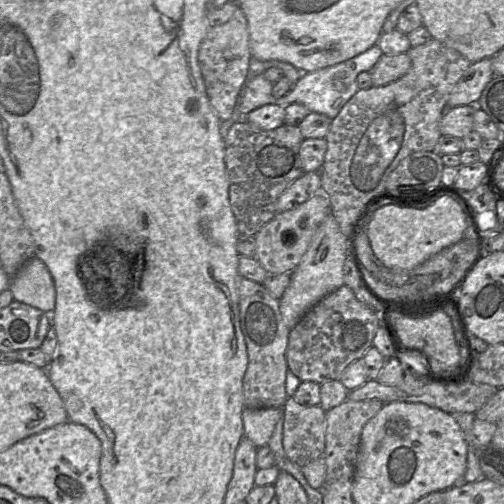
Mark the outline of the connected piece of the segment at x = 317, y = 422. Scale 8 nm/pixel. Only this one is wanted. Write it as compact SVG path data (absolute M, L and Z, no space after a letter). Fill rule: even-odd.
M288 397L283 406L283 448L286 456L303 473L308 484L316 490L325 486L326 411L318 406L302 406Z

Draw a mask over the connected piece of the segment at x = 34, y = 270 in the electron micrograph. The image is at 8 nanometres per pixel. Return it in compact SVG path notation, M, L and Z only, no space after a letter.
M32 257L12 276L9 290L15 301L30 305L43 312L53 312L56 290L46 265Z

